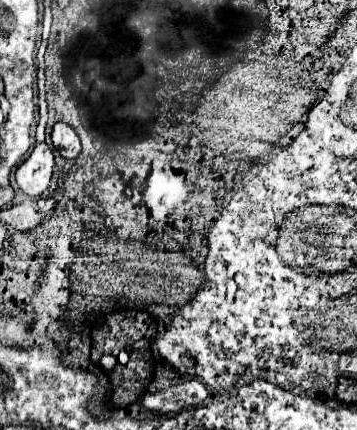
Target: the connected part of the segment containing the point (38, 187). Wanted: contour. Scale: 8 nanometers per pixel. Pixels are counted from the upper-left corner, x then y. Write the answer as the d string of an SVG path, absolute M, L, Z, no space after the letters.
M40 100L40 120L36 126L36 146L30 152L30 158L22 162L16 170L16 184L20 190L32 198L38 198L44 194L50 186L52 168L54 168L54 154L44 142L44 128L48 120L48 110L44 106L44 100Z

